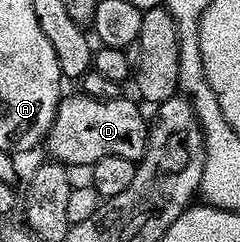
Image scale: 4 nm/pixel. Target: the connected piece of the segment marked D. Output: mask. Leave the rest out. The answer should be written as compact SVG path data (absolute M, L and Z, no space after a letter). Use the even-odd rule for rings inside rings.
M86 95L64 96L55 111L55 121L45 138L45 146L56 162L64 166L84 165L90 167L97 159L109 155L121 155L138 162L147 146L148 122L143 122L139 109L131 101L116 99L98 101Z

